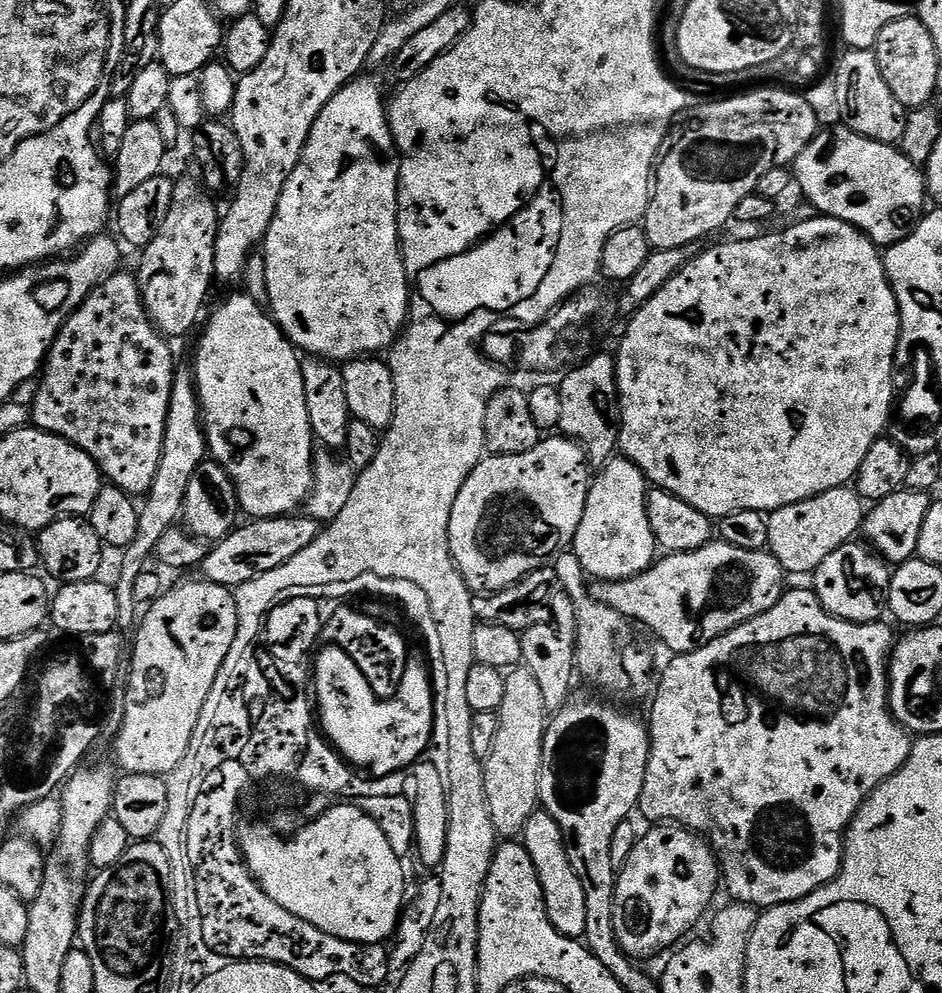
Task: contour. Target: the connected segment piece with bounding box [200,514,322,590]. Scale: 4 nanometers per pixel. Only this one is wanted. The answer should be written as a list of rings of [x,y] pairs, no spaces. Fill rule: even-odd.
[[[307,514],[277,516],[274,519],[250,520],[246,523],[242,528],[233,529],[209,549],[200,565],[203,579],[229,590],[240,587],[294,558],[318,535],[322,527],[321,521]]]

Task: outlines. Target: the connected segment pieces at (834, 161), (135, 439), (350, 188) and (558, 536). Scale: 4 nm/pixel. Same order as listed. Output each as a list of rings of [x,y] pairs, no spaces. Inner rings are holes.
[[[836,126],[833,132],[824,132],[824,130],[817,131],[814,139],[811,140],[802,150],[802,154],[798,154],[794,161],[794,184],[800,187],[800,192],[809,200],[810,203],[816,207],[815,211],[822,216],[829,216],[830,218],[838,218],[842,222],[846,222],[850,226],[854,226],[860,231],[861,236],[867,236],[873,244],[877,246],[887,246],[896,244],[903,236],[907,236],[910,231],[910,225],[913,223],[914,217],[917,215],[916,208],[920,208],[926,204],[926,180],[922,175],[921,169],[913,164],[899,147],[883,144],[877,140],[866,138],[862,134],[854,134],[843,126]]]
[[[112,274],[103,283],[97,285],[68,315],[68,319],[64,321],[60,332],[52,339],[52,344],[49,345],[48,353],[44,357],[42,367],[38,372],[38,379],[35,381],[35,384],[37,383],[36,393],[32,396],[32,404],[30,403],[30,420],[35,427],[41,428],[44,432],[53,432],[55,436],[61,436],[74,446],[78,446],[100,467],[101,477],[105,481],[111,482],[115,487],[120,488],[133,498],[140,498],[147,493],[149,485],[152,484],[154,454],[159,453],[161,437],[161,433],[157,429],[156,432],[152,429],[152,420],[163,422],[166,418],[170,398],[172,397],[174,367],[172,368],[172,352],[168,349],[169,341],[148,324],[141,305],[134,299],[133,293],[132,296],[128,293],[128,284],[130,288],[129,277],[127,280],[126,277],[118,275]]]
[[[353,78],[339,88],[337,92],[326,102],[322,111],[316,116],[316,121],[308,129],[303,145],[291,165],[288,176],[280,195],[276,198],[276,209],[272,212],[272,218],[268,221],[262,237],[262,249],[264,248],[264,292],[268,295],[268,308],[270,319],[281,335],[288,341],[293,349],[304,354],[311,354],[320,358],[332,348],[332,339],[336,336],[340,324],[336,316],[344,316],[344,357],[345,361],[357,358],[368,358],[373,354],[380,354],[393,343],[393,340],[401,333],[404,321],[408,319],[409,285],[398,263],[398,241],[396,239],[396,218],[394,215],[394,201],[396,199],[397,169],[388,165],[384,157],[384,140],[386,144],[386,108],[380,105],[380,88],[372,80],[359,80]]]
[[[552,434],[549,440],[541,439],[533,448],[526,452],[518,454],[510,454],[509,456],[489,455],[487,458],[481,459],[480,463],[473,468],[471,474],[466,478],[466,482],[462,482],[462,486],[458,490],[458,494],[454,498],[452,507],[448,509],[448,518],[446,521],[446,551],[456,570],[459,572],[464,585],[468,587],[469,593],[472,594],[491,594],[493,592],[501,592],[503,588],[509,588],[511,584],[522,579],[526,574],[537,571],[541,566],[540,563],[553,554],[561,551],[560,543],[567,541],[572,533],[576,531],[578,522],[584,513],[584,498],[586,495],[585,485],[580,485],[580,475],[584,472],[584,460],[581,449],[577,447],[573,441],[559,435]]]

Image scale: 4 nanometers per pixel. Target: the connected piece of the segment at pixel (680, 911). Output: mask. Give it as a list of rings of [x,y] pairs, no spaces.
[[[679,826],[649,828],[652,829],[633,846],[632,853],[625,858],[624,869],[621,872],[619,869],[612,886],[610,928],[615,943],[632,958],[652,956],[663,948],[671,949],[677,941],[687,937],[693,925],[705,915],[704,907],[711,902],[712,891],[718,888],[720,880],[718,861],[711,847],[697,833]]]

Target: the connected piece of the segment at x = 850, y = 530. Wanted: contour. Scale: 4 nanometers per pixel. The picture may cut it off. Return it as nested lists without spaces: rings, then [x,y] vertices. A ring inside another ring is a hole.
[[[851,487],[826,490],[814,498],[806,498],[802,502],[794,502],[790,506],[782,506],[777,512],[767,517],[768,543],[767,551],[780,563],[785,573],[815,573],[816,567],[834,550],[849,543],[852,536],[861,531],[866,515],[865,505]]]

